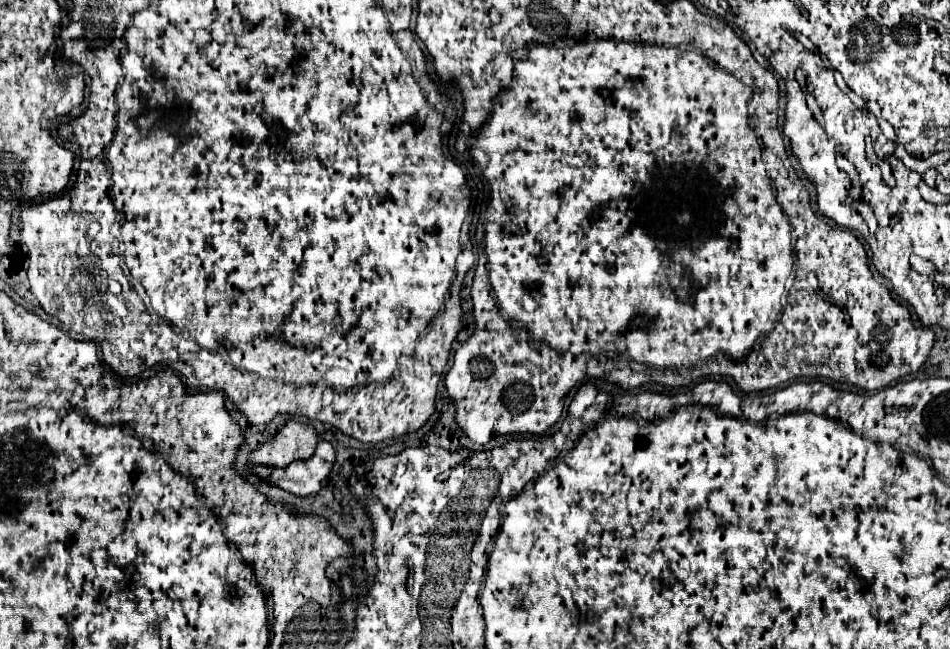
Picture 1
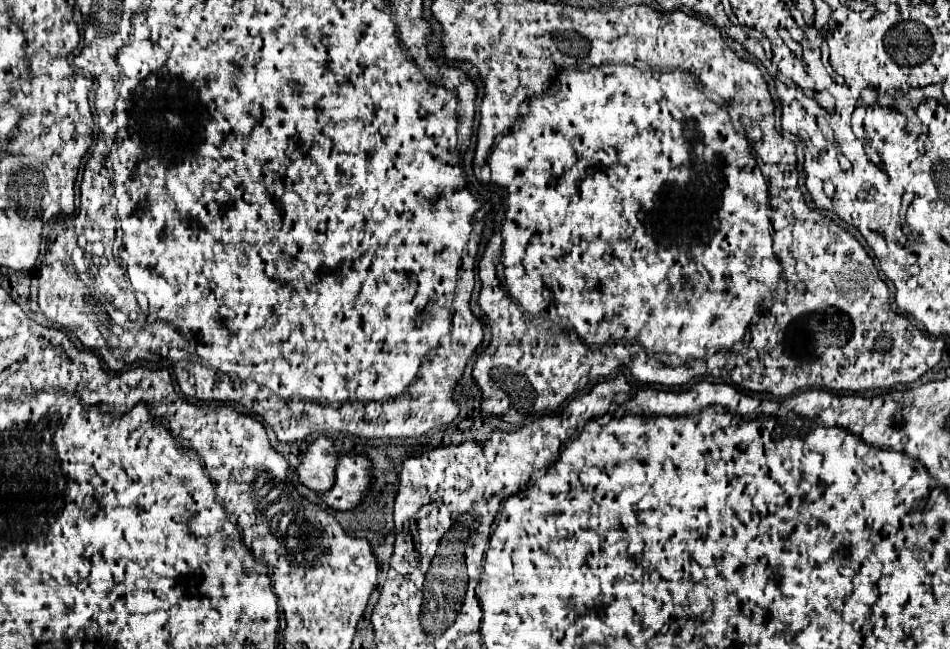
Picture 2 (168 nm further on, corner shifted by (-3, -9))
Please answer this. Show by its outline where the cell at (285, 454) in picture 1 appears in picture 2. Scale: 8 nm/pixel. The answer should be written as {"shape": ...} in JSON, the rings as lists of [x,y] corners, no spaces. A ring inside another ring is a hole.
{"shape":[[[320,435],[308,445],[308,449],[302,453],[302,461],[296,467],[296,475],[300,483],[312,491],[330,489],[330,485],[334,483],[336,459],[338,459],[338,453],[334,449],[332,439]]]}

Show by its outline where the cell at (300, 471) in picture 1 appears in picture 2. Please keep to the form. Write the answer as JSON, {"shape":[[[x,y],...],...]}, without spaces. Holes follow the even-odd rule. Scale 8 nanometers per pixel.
{"shape":[[[342,455],[336,465],[336,481],[328,491],[320,491],[318,499],[330,509],[348,511],[360,503],[362,493],[372,483],[370,461],[362,455]]]}

